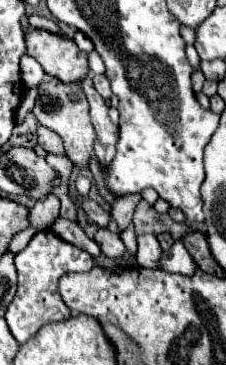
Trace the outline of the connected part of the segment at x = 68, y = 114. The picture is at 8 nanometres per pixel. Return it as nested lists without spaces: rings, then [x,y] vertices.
[[[48,77],[46,81],[42,81],[38,87],[38,99],[34,105],[34,115],[36,115],[40,125],[52,129],[54,133],[58,133],[64,139],[66,155],[74,165],[88,167],[88,157],[94,153],[96,133],[94,133],[94,127],[90,123],[86,95],[82,93],[82,89],[78,85],[62,83],[56,77]]]

